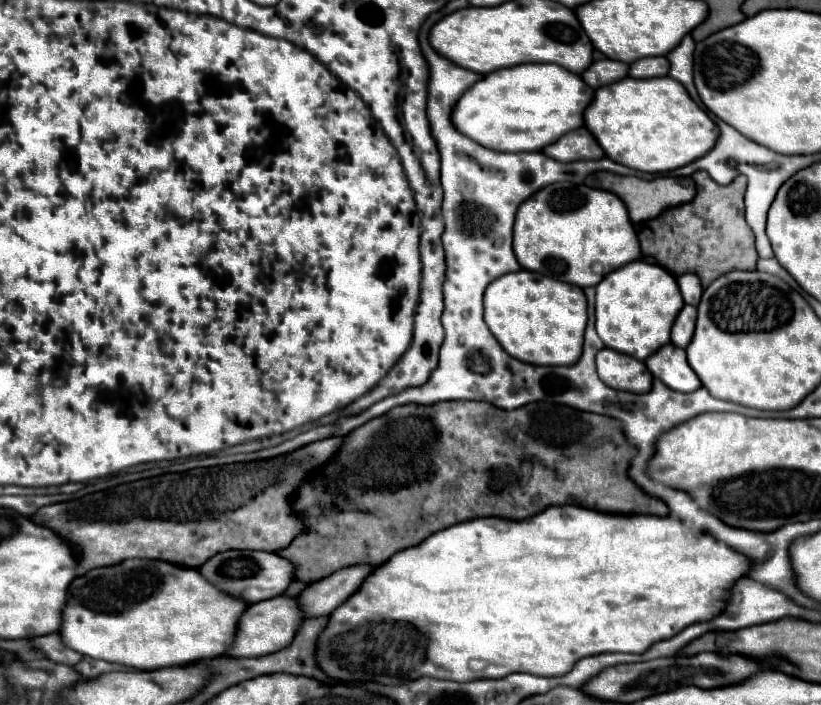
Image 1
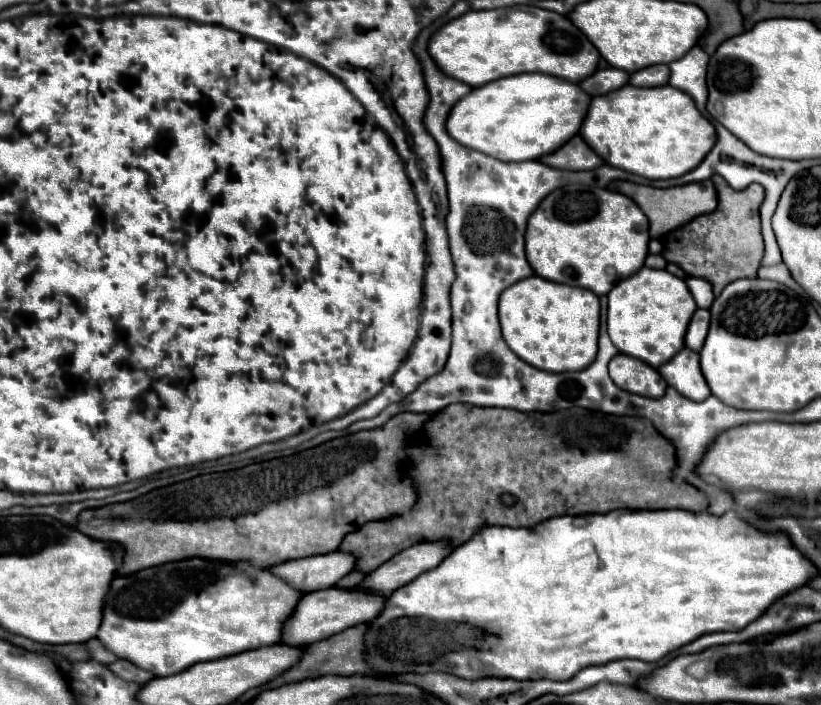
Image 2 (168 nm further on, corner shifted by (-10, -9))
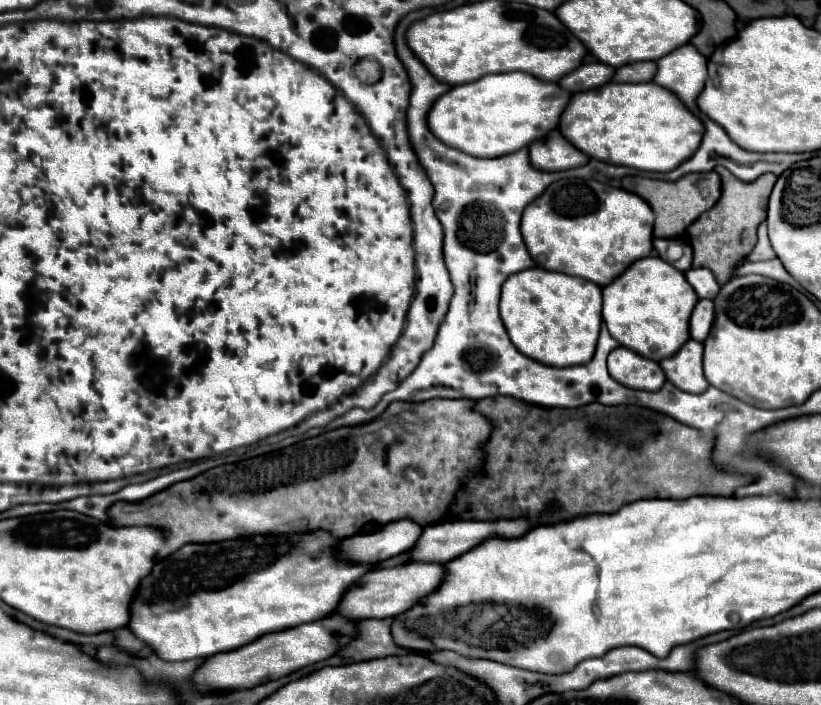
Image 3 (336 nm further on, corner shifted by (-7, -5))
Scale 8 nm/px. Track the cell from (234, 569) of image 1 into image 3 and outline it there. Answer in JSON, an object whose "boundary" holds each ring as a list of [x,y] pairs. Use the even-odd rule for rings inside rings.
{"boundary":[[[400,519],[382,525],[372,533],[344,539],[338,557],[346,557],[354,563],[380,563],[414,547],[420,535],[422,525],[412,519]]]}

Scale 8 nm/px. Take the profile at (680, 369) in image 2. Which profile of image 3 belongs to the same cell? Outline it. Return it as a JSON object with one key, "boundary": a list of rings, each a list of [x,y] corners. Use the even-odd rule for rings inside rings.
{"boundary":[[[690,339],[686,345],[682,345],[678,353],[662,359],[660,365],[668,381],[682,391],[704,393],[710,387],[710,383],[706,381],[702,371],[702,351],[704,351],[704,345],[700,341]]]}

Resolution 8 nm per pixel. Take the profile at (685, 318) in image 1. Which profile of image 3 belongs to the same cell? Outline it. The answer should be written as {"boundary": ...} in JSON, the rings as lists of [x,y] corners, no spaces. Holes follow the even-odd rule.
{"boundary":[[[700,299],[690,317],[690,337],[696,341],[704,341],[710,333],[712,321],[714,321],[714,301]]]}

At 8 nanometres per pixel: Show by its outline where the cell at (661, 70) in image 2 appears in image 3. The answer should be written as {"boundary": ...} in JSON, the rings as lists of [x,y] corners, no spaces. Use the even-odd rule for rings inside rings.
{"boundary":[[[640,61],[640,63],[630,63],[622,65],[614,71],[612,81],[614,83],[644,83],[652,81],[656,73],[656,63],[654,61]]]}

